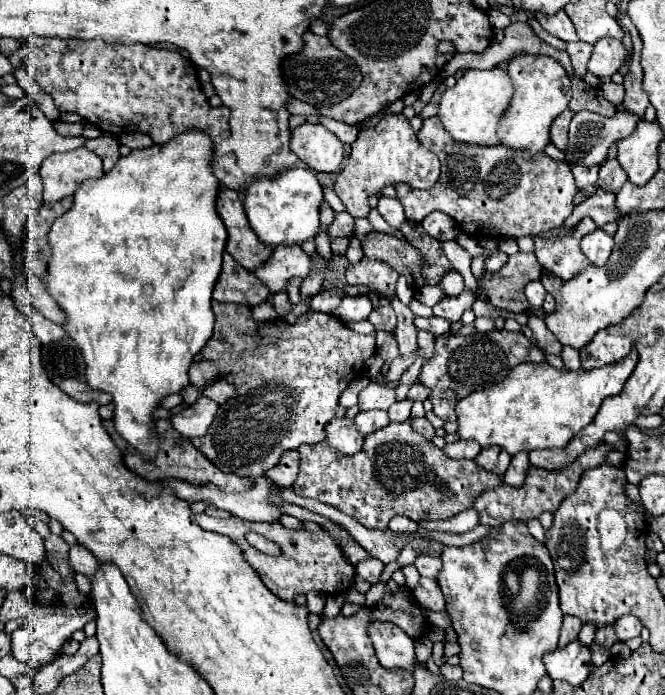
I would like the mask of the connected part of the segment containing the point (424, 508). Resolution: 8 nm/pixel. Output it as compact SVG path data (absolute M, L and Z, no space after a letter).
M411 420L391 422L387 428L373 432L371 436L365 438L361 452L357 452L353 456L341 454L339 450L331 448L327 442L303 444L303 446L299 446L299 454L301 454L301 470L299 470L299 480L293 484L293 490L299 496L315 498L319 502L339 508L341 512L359 520L365 528L381 528L383 530L383 528L387 528L389 520L395 514L407 516L415 522L419 522L419 520L429 520L429 522L449 520L455 514L471 508L473 500L475 500L475 496L479 496L479 492L485 492L487 488L495 488L497 484L503 482L499 476L477 466L475 460L449 458L433 442L423 440L423 436L419 436L413 430Z

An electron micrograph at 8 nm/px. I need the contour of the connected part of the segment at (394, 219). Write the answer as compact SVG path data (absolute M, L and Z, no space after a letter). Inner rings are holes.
M379 198L379 206L377 206L379 214L385 218L387 224L399 228L405 222L405 214L403 214L403 206L399 202L399 198Z

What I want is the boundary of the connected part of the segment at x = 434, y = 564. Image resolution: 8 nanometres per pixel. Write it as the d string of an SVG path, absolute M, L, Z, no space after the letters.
M421 554L421 556L415 560L415 568L419 570L419 574L421 574L421 576L427 576L427 578L433 578L433 580L437 580L437 574L439 574L441 566L443 566L441 558L435 558L435 556L425 556L425 554Z

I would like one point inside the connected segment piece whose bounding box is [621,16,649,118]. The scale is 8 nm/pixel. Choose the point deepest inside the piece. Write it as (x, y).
(635, 101)

